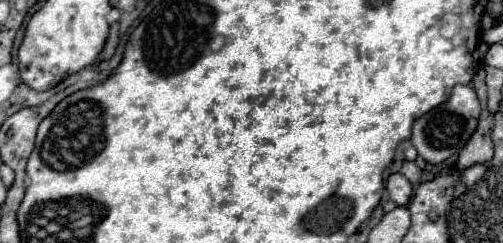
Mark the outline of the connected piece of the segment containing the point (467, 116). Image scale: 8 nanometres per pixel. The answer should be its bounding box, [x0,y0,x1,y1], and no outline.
[411,86,479,164]

